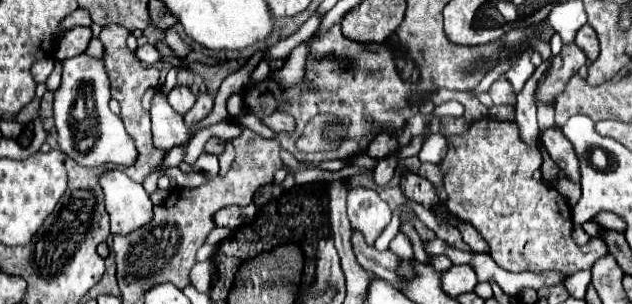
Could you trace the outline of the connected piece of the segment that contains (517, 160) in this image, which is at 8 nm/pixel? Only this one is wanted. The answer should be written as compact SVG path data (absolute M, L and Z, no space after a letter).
M483 117L479 121L473 121L463 135L449 137L447 143L447 157L437 165L423 163L417 173L435 187L437 197L443 205L447 205L455 215L465 213L465 223L471 223L483 235L489 245L489 255L499 267L511 273L559 271L569 277L577 271L591 269L597 259L609 255L607 243L599 237L591 239L583 247L575 245L575 241L571 239L573 223L569 205L555 189L533 179L533 171L541 165L541 153L535 153L535 149L527 149L519 141L519 127L515 125L515 121L495 121L493 117Z

